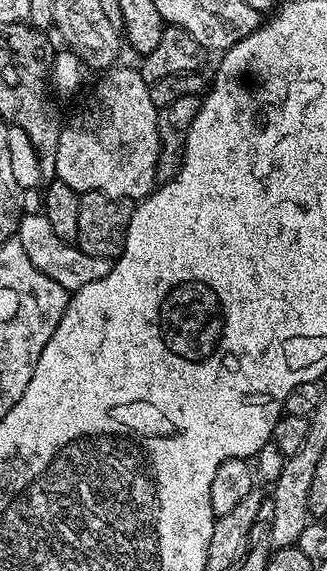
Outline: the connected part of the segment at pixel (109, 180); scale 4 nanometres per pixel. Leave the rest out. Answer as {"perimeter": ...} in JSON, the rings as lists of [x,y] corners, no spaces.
{"perimeter":[[[109,69],[96,88],[96,100],[81,116],[60,131],[55,152],[56,177],[77,191],[100,192],[116,199],[138,202],[155,189],[160,139],[157,132],[157,109],[150,100],[149,85],[139,69]]]}

